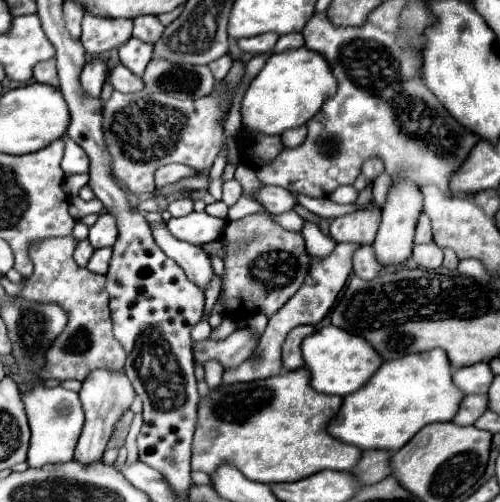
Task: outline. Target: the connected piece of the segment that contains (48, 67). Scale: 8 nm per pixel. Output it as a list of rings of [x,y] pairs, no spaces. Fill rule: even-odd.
[[[55,58],[43,62],[43,64],[37,64],[33,68],[33,78],[41,84],[49,84],[53,88],[59,88],[59,76],[57,76],[57,68],[55,68]]]

